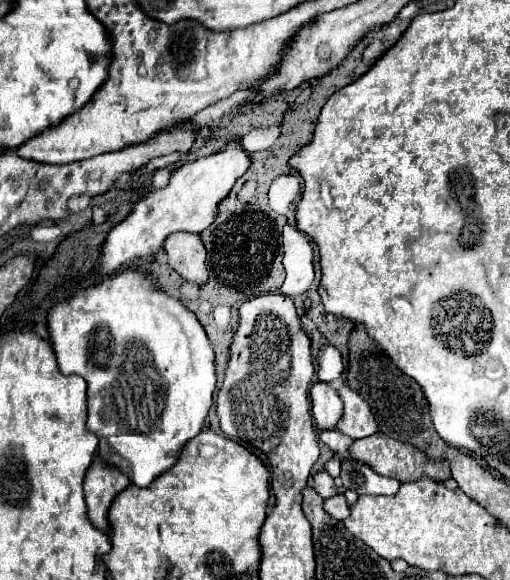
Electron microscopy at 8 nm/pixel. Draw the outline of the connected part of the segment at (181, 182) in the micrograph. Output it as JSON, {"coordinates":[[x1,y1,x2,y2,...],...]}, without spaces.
{"coordinates":[[239,139,229,141,221,151,213,155,197,157,195,161,183,163,171,173,167,187,155,189,147,197,143,197,129,213,129,217,113,227,113,231,107,235,101,255,101,273,109,275,131,261,141,259,143,255,159,253,163,241,175,231,201,233,203,229,207,229,217,217,219,203,229,195,235,181,249,167,251,157,245,153]]}

